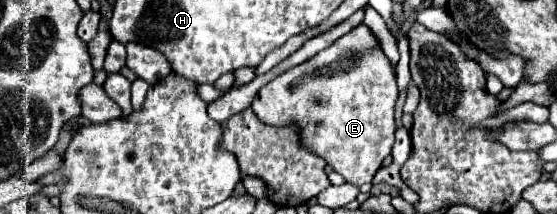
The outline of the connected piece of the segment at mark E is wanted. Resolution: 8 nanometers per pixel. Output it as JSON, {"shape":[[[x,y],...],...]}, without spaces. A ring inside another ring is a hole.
{"shape":[[[365,25],[355,27],[341,39],[337,39],[331,47],[319,51],[309,61],[281,73],[267,85],[263,85],[257,91],[255,101],[251,103],[251,109],[255,115],[269,125],[283,127],[283,125],[297,125],[301,129],[301,145],[313,151],[315,155],[323,157],[339,175],[345,177],[347,183],[353,183],[357,187],[371,183],[373,175],[381,167],[381,161],[391,155],[391,147],[395,141],[395,119],[393,119],[393,107],[397,101],[397,83],[393,69],[383,55],[379,47],[379,55],[367,53],[371,49],[377,49],[377,39],[373,39],[371,31]]]}

